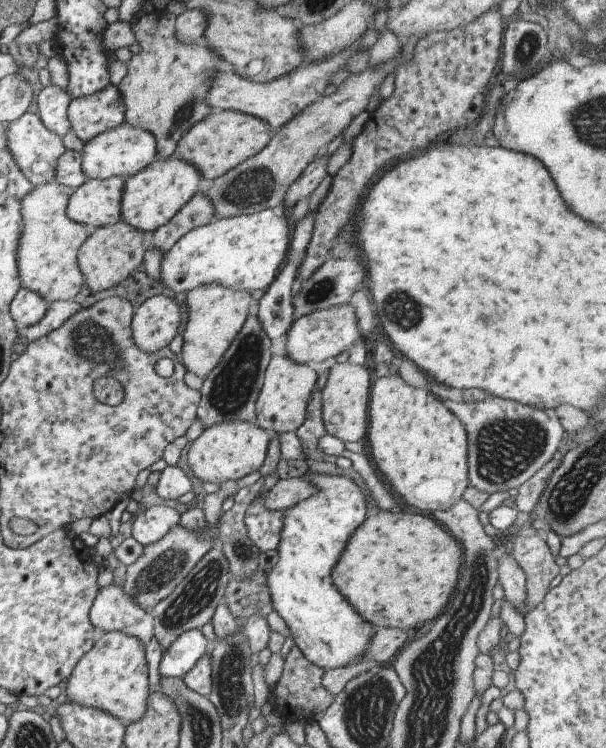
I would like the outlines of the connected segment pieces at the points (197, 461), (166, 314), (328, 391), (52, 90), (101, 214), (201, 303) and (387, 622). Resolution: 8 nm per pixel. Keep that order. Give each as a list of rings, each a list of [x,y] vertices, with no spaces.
[[[230,422],[211,426],[203,430],[192,442],[187,454],[187,463],[202,484],[211,482],[222,486],[224,482],[237,482],[241,478],[258,471],[264,462],[271,433],[252,422]]]
[[[172,295],[153,296],[140,304],[132,318],[132,336],[136,346],[148,354],[168,347],[178,334],[182,312]]]
[[[352,362],[328,363],[328,378],[322,393],[322,420],[326,433],[343,442],[359,442],[366,437],[369,422],[370,372]]]
[[[58,86],[44,87],[36,98],[38,116],[50,132],[63,137],[71,130],[68,122],[68,106],[73,98]]]
[[[127,177],[108,180],[88,179],[70,191],[65,213],[70,220],[86,224],[91,229],[117,223],[122,219],[120,202]]]
[[[204,285],[193,288],[186,296],[186,307],[188,308],[188,322],[183,337],[183,345],[179,358],[187,372],[192,372],[204,379],[210,374],[220,360],[236,334],[242,330],[248,308],[252,304],[252,295],[249,292],[228,290],[228,288],[216,285]]]
[[[401,508],[390,511],[366,510],[366,520],[346,542],[342,556],[332,572],[332,582],[346,602],[358,610],[370,624],[380,628],[394,628],[409,633],[428,620],[434,620],[448,606],[462,566],[462,546],[456,538],[431,516],[405,512]]]

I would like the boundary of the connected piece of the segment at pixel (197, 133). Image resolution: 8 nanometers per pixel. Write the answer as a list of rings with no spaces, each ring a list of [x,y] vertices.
[[[233,110],[213,111],[182,134],[174,156],[194,164],[202,174],[202,182],[207,184],[258,154],[268,144],[273,132],[273,128],[268,128],[260,118]]]

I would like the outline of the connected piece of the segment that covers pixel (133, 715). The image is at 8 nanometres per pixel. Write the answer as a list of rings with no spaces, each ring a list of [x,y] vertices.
[[[105,632],[99,634],[94,646],[82,656],[62,689],[62,698],[76,702],[86,708],[102,710],[112,714],[128,728],[138,722],[146,712],[150,682],[148,681],[148,662],[142,642],[124,632]]]

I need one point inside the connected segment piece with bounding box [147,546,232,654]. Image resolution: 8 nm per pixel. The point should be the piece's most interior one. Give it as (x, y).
(193, 603)

